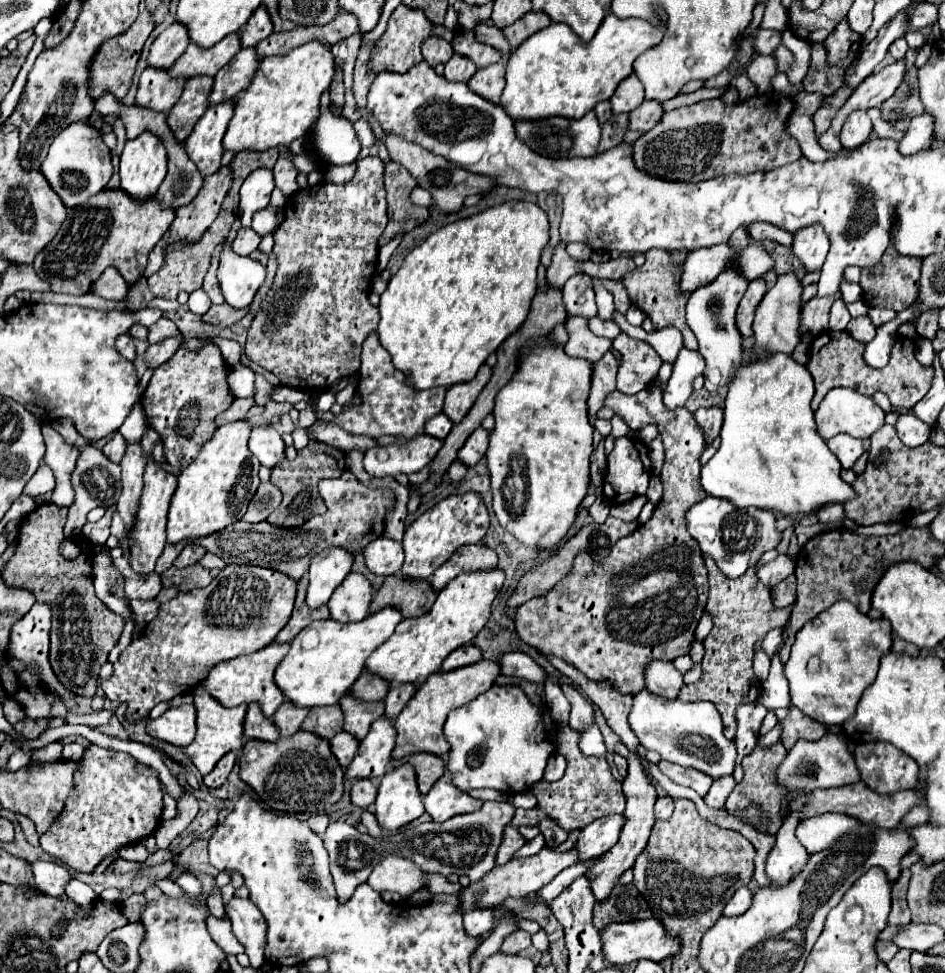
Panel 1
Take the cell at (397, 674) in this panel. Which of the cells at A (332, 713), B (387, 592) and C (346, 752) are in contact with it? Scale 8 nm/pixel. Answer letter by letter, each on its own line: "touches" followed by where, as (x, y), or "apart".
A: apart
B: touches (425, 613)
C: apart

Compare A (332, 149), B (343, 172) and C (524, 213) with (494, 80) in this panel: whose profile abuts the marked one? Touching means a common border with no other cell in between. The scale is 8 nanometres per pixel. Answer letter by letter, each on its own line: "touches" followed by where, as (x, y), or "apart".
A: apart
B: apart
C: apart

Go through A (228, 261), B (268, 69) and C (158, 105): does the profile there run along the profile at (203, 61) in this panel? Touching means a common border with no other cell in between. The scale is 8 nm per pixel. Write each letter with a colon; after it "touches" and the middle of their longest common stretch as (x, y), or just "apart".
A: apart
B: apart
C: touches (175, 77)

